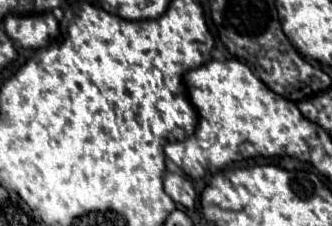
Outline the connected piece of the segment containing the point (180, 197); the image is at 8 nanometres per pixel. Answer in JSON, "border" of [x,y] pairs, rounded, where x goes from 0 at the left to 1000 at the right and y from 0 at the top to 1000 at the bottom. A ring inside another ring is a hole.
{"border":[[[503,761],[497,770],[497,850],[539,903],[551,903],[557,920],[581,929],[587,894],[593,894],[593,850],[575,814],[575,796],[563,779],[527,770],[527,761]]]}

